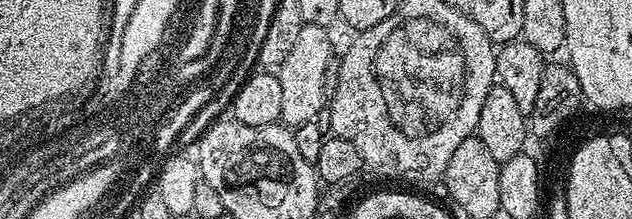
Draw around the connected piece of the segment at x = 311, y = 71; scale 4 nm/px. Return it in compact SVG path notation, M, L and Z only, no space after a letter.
M304 25L292 45L292 51L288 53L288 59L277 70L276 75L283 89L281 123L287 127L295 128L315 120L320 116L321 110L323 113L325 109L324 74L332 67L330 55L334 52L333 46L330 45L330 34L320 26Z

